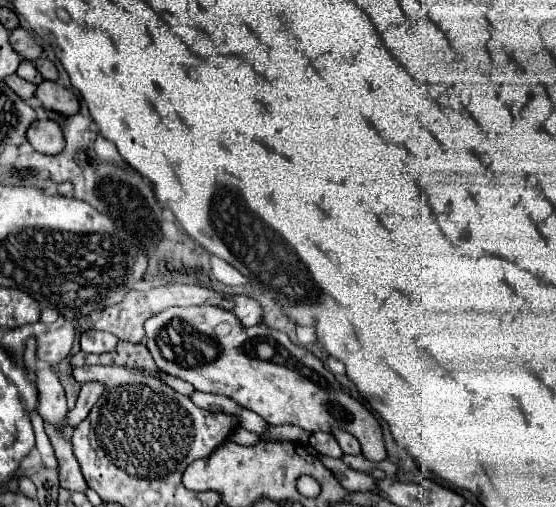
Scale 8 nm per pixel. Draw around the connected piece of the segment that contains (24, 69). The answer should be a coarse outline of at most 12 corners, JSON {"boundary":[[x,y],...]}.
{"boundary":[[22,60],[16,72],[32,84],[40,84],[42,76],[32,62]]}

